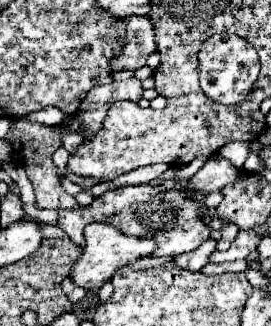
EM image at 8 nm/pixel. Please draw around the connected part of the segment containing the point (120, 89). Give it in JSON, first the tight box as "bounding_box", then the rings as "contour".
{"bounding_box":[76,78,142,142],"contour":[[[130,78],[126,82],[112,82],[106,86],[92,88],[86,98],[80,104],[80,110],[76,112],[78,118],[82,118],[82,124],[78,132],[84,132],[84,142],[90,140],[104,124],[106,112],[114,102],[120,100],[130,100],[130,102],[140,102],[142,98],[142,84],[136,78]]]}

